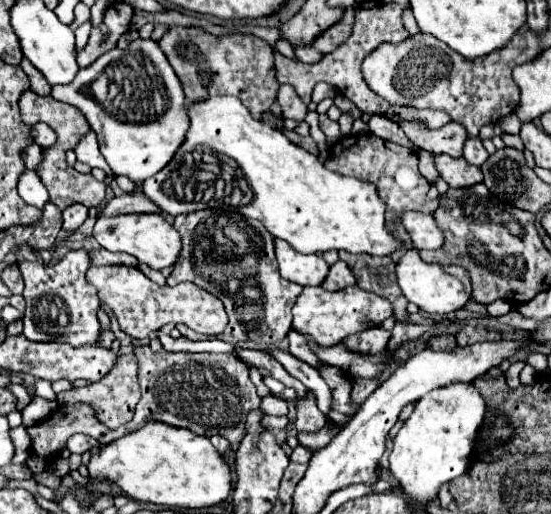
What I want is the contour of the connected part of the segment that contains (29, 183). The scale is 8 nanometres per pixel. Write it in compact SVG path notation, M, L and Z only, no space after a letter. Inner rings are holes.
M27 168L27 172L23 172L19 176L19 184L17 184L17 190L19 190L19 196L35 206L35 208L43 208L47 202L49 202L49 196L47 196L47 188L43 186L41 178Z

